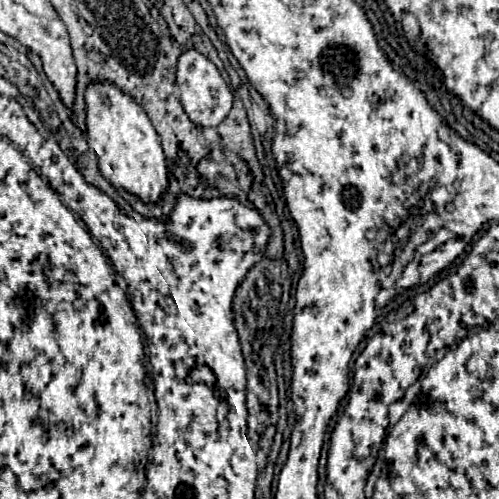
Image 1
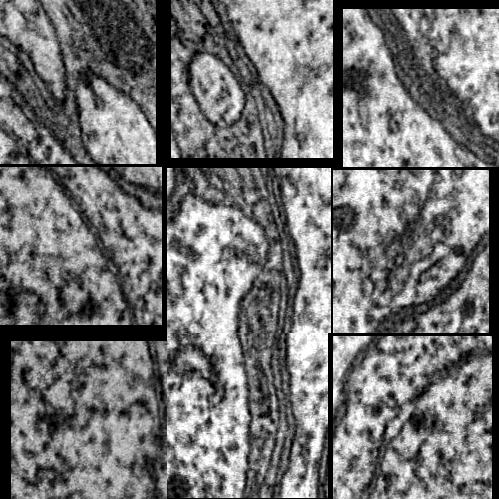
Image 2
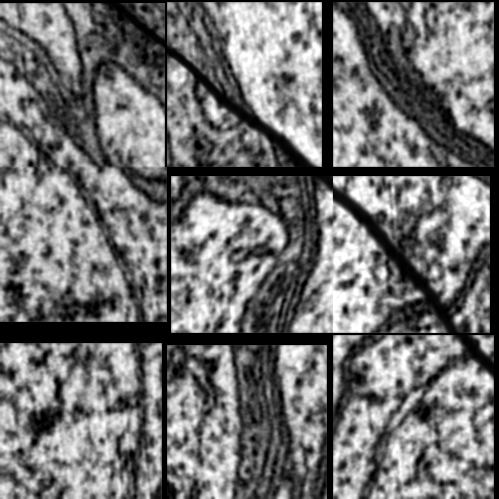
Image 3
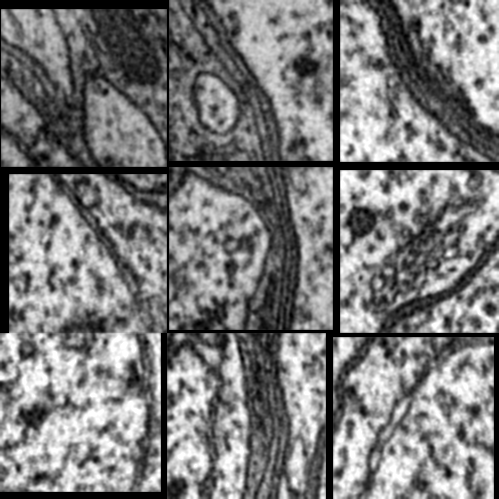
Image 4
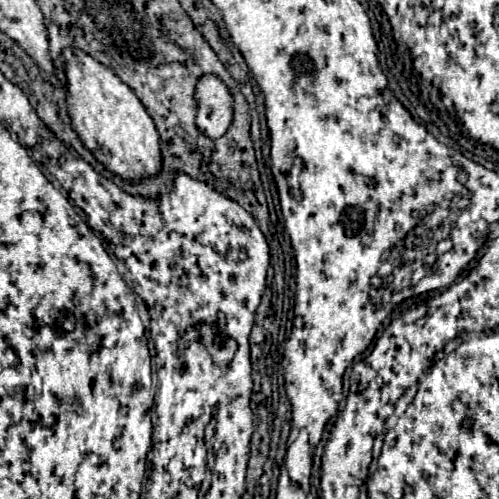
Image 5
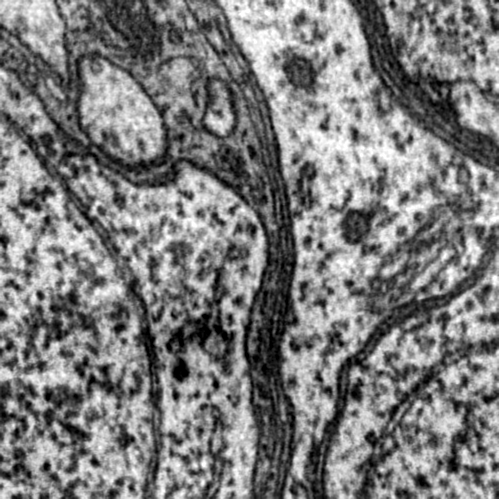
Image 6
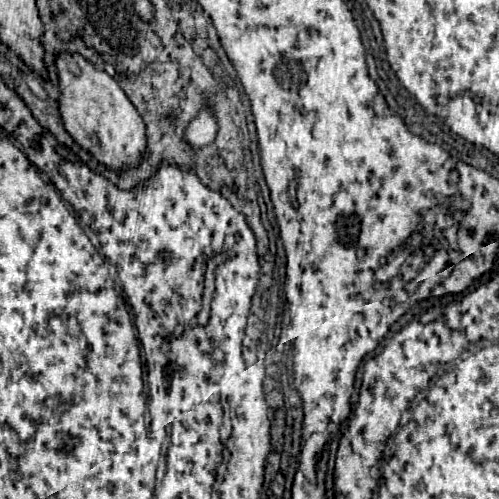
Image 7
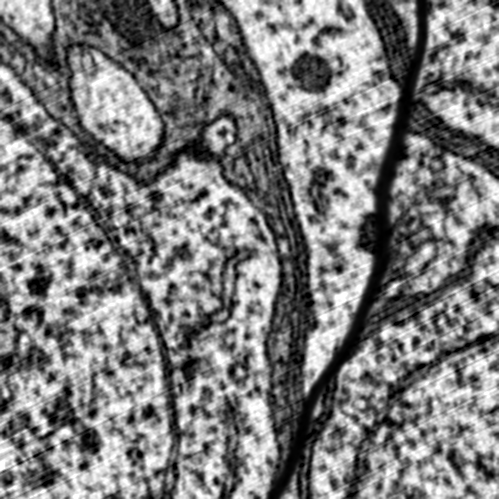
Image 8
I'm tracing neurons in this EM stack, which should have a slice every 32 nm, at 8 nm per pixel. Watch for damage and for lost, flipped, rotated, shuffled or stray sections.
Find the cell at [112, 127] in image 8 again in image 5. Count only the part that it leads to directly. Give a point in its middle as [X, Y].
[107, 115]

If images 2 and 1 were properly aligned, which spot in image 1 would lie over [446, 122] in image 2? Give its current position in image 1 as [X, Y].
[428, 95]

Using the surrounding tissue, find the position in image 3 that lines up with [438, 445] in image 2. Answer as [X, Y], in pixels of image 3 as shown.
[444, 431]

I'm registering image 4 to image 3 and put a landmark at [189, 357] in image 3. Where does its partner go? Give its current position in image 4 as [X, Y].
[194, 342]

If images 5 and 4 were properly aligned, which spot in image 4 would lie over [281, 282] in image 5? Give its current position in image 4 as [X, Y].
[280, 270]

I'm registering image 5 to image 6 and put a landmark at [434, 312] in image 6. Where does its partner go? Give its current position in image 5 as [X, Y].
[433, 302]

